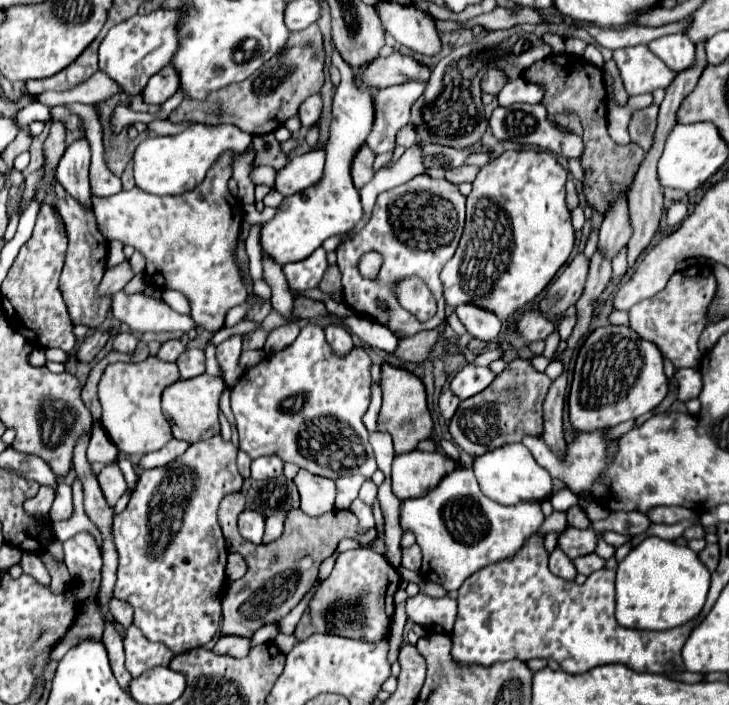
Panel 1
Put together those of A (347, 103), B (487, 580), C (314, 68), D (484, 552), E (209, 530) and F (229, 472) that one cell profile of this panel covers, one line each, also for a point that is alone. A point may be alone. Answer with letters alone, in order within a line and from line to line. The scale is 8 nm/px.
A
B
C
D
E F

